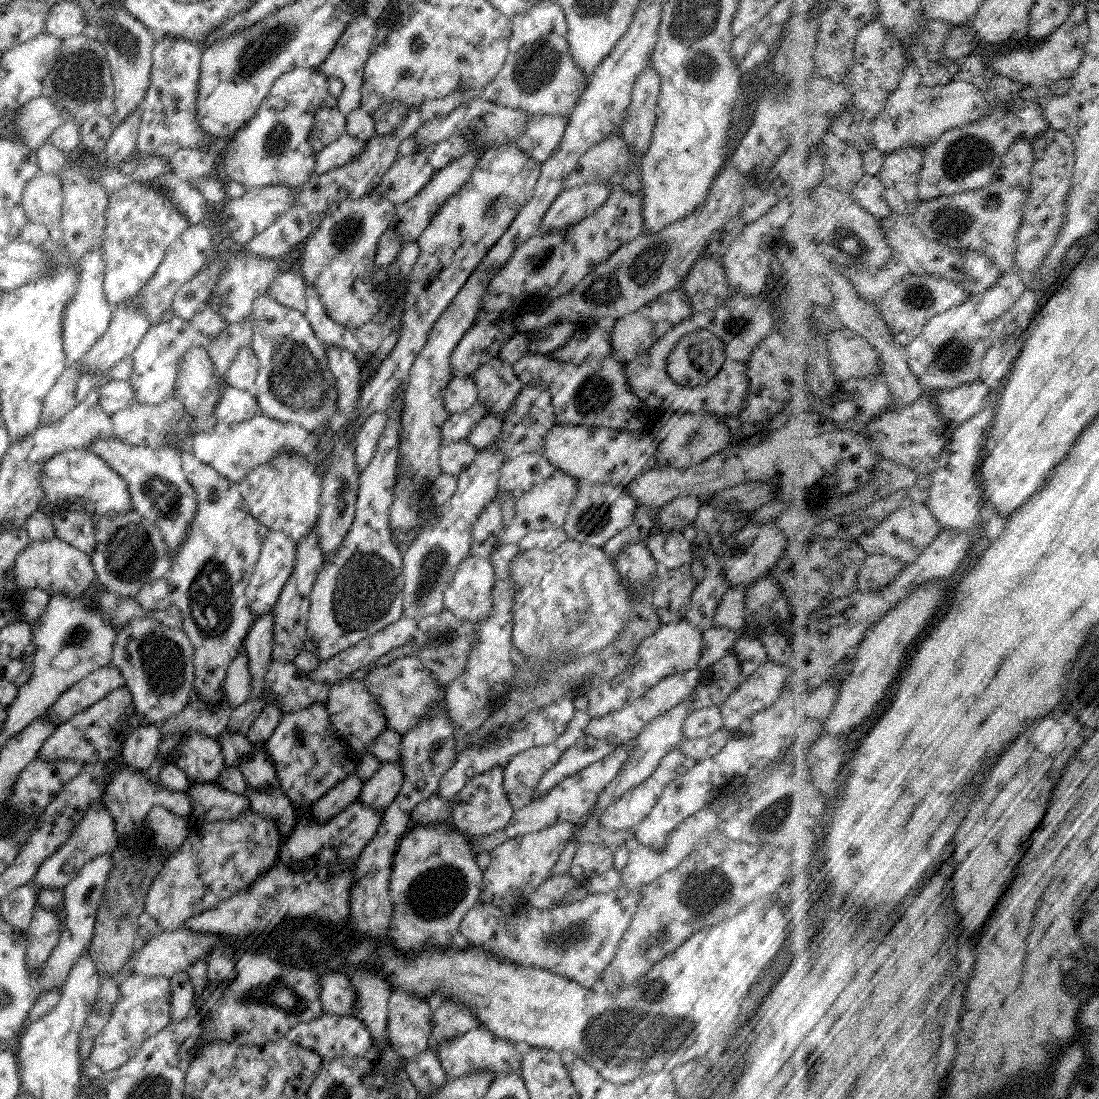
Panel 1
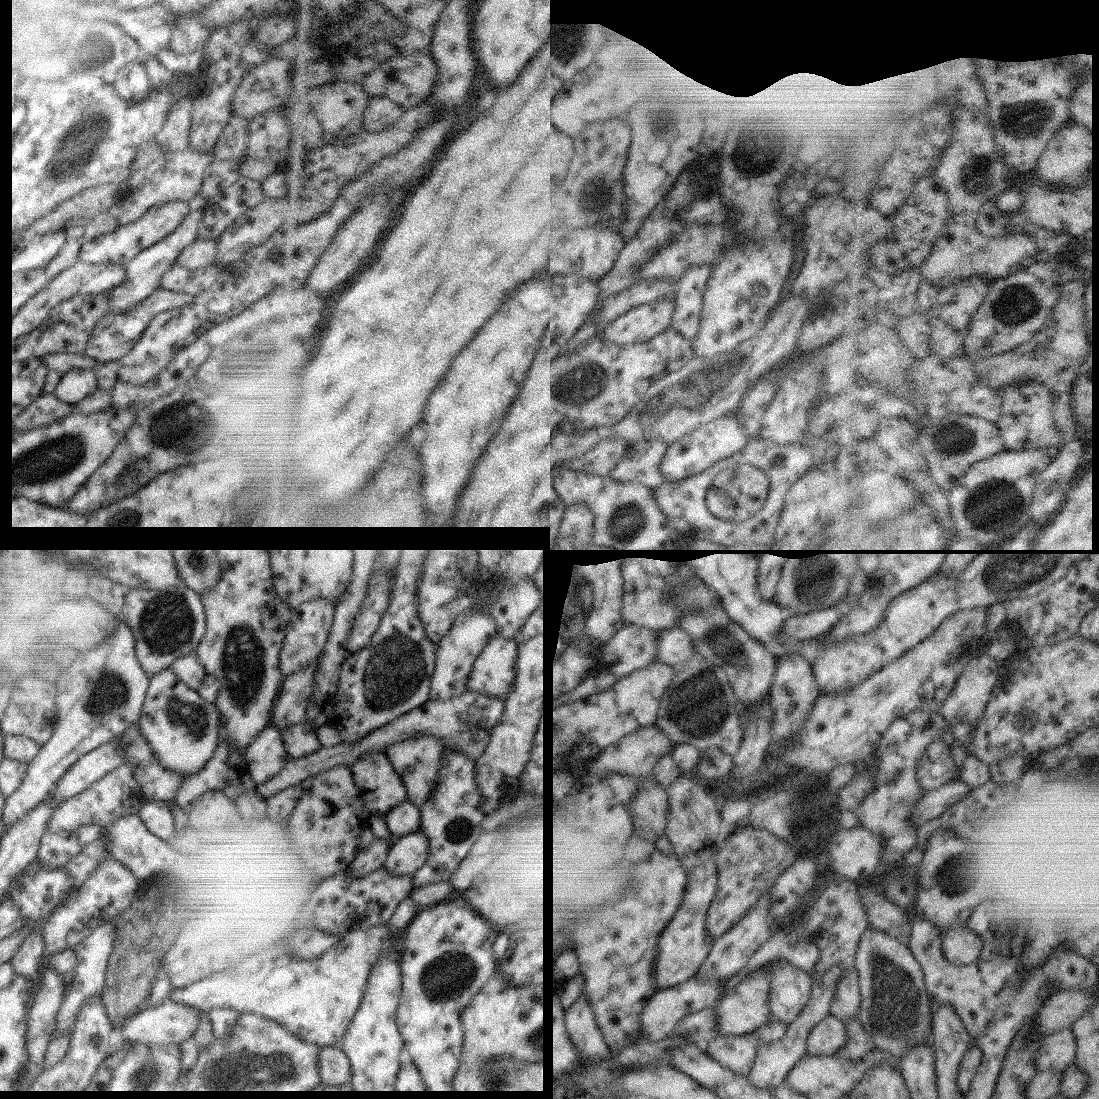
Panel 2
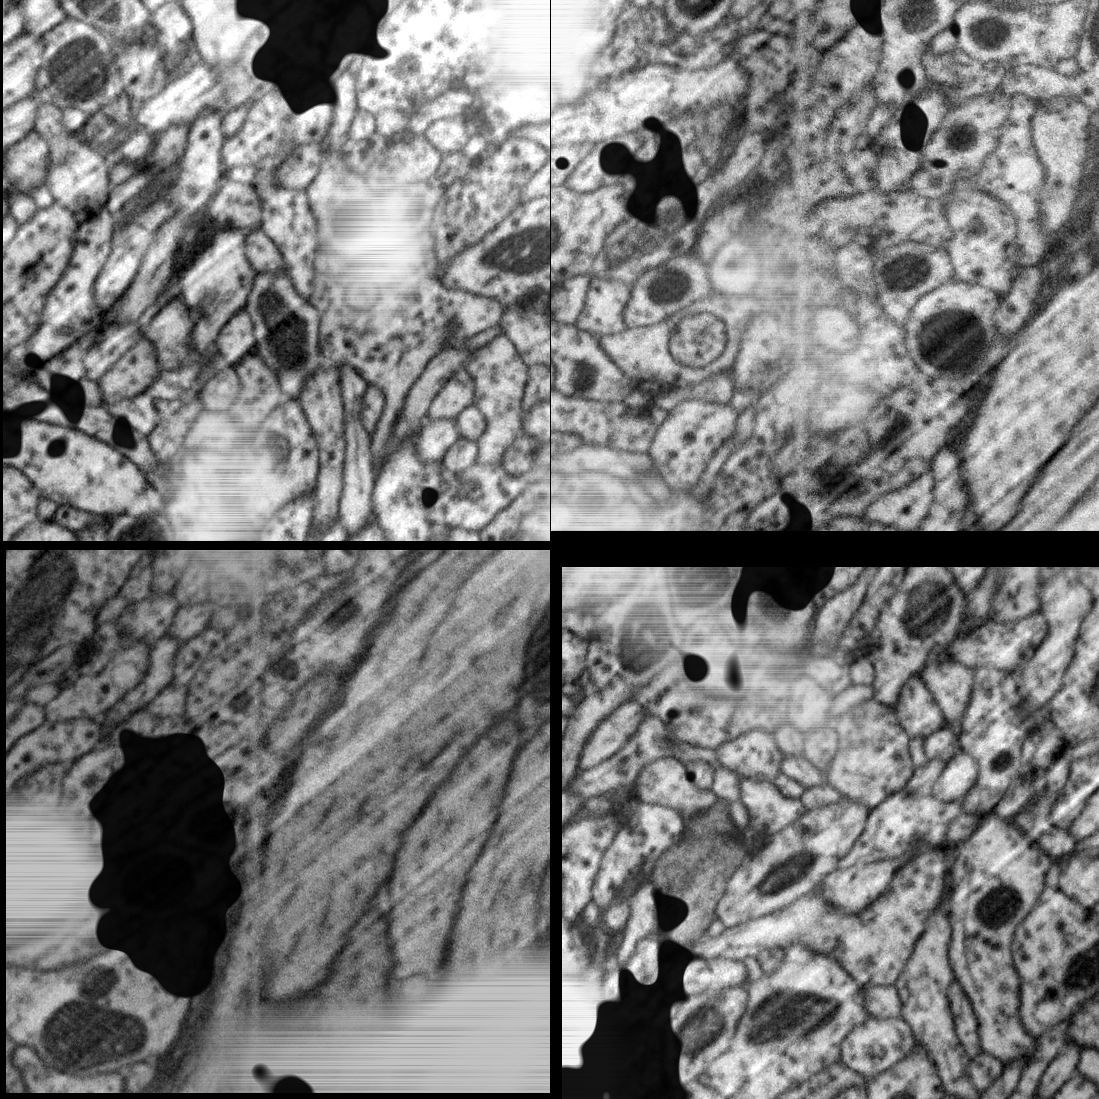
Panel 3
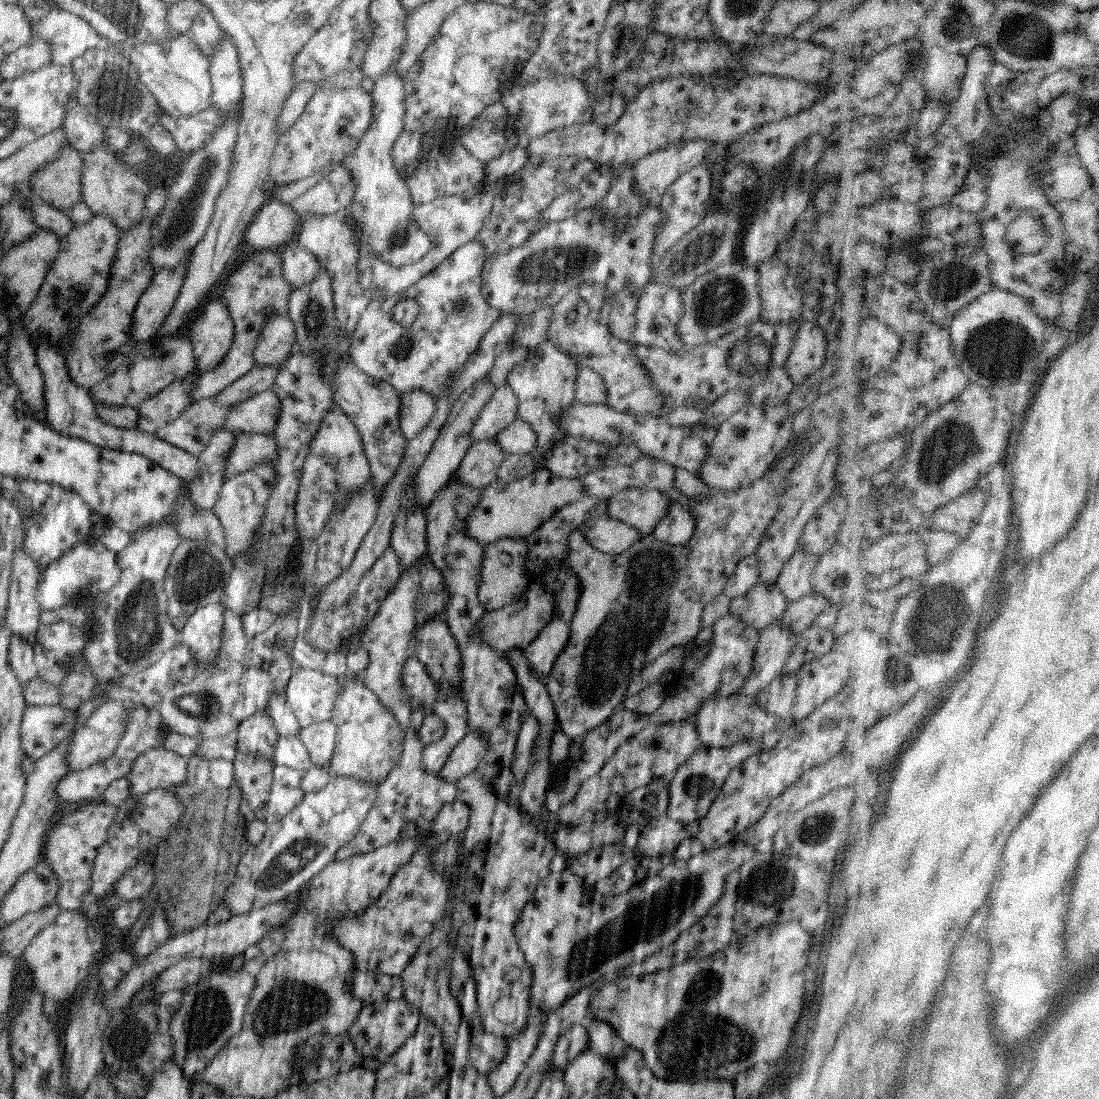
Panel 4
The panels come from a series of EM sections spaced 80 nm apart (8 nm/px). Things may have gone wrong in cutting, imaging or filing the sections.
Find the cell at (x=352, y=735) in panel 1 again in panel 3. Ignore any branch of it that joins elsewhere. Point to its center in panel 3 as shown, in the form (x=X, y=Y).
(x=919, y=713)

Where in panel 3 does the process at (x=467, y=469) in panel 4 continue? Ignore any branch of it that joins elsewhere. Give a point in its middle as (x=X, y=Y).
(x=438, y=436)

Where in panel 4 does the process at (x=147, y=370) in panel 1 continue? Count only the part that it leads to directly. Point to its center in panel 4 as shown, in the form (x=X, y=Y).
(x=167, y=406)

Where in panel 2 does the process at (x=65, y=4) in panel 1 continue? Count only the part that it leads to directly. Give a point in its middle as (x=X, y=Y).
(x=675, y=647)

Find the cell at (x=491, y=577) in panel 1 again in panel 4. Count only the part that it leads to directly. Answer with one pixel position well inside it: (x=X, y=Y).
(x=504, y=579)

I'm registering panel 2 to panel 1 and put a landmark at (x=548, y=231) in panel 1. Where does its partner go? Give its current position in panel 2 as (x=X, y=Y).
(x=598, y=356)

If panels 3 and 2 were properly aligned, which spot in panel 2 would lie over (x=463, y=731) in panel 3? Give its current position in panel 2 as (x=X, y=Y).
(x=496, y=294)

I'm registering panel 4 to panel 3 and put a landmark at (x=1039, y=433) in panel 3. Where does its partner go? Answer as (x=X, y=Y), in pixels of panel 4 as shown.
(x=1091, y=440)

